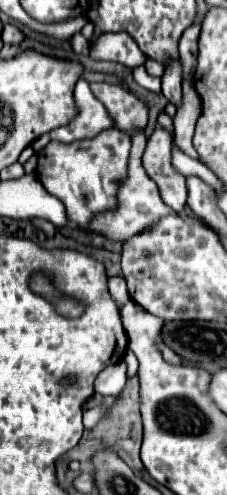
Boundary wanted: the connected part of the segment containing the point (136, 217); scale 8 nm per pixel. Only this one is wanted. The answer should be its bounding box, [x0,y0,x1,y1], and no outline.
[85,134,175,244]

